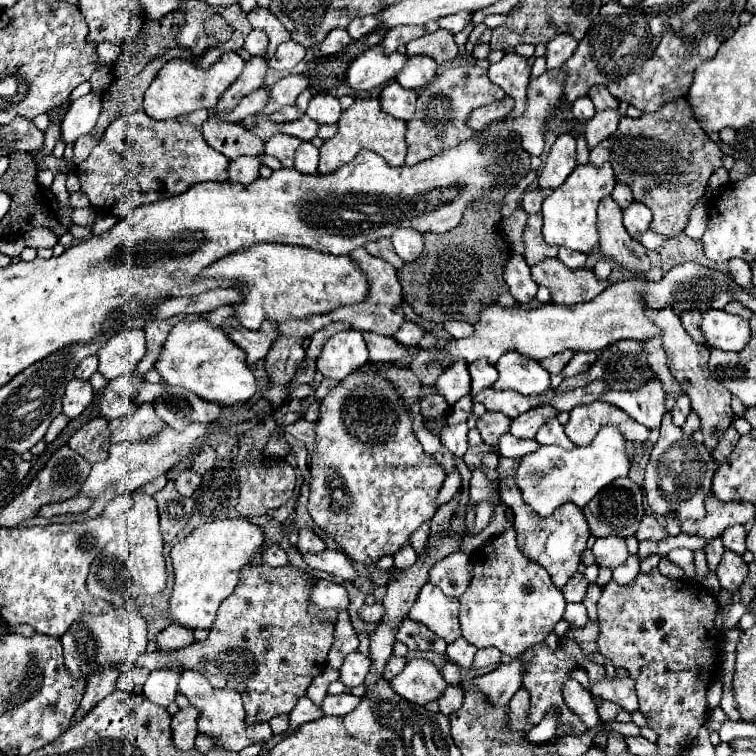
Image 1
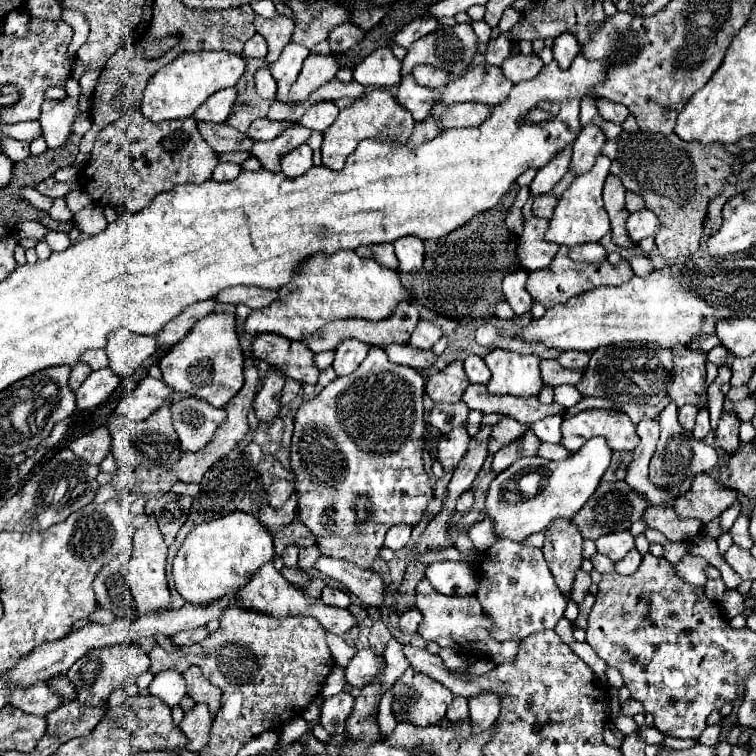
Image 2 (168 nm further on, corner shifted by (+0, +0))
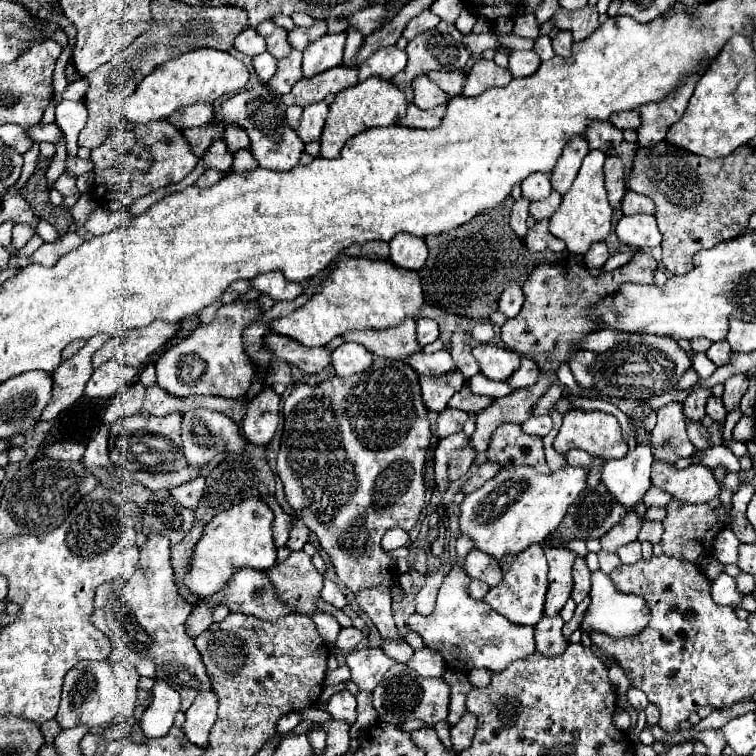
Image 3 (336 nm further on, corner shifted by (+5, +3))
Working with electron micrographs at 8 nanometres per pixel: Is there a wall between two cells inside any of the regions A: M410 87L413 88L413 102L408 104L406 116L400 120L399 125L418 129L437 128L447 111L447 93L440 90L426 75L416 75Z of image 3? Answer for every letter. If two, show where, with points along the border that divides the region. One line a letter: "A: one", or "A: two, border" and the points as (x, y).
A: two, border (412, 103), (423, 109), (429, 109), (442, 103), (445, 104)

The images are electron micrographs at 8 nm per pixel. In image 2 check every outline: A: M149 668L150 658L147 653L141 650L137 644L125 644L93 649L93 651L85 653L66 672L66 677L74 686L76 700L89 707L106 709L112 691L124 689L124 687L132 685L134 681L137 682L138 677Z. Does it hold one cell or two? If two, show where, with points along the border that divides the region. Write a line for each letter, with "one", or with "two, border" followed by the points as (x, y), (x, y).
A: one

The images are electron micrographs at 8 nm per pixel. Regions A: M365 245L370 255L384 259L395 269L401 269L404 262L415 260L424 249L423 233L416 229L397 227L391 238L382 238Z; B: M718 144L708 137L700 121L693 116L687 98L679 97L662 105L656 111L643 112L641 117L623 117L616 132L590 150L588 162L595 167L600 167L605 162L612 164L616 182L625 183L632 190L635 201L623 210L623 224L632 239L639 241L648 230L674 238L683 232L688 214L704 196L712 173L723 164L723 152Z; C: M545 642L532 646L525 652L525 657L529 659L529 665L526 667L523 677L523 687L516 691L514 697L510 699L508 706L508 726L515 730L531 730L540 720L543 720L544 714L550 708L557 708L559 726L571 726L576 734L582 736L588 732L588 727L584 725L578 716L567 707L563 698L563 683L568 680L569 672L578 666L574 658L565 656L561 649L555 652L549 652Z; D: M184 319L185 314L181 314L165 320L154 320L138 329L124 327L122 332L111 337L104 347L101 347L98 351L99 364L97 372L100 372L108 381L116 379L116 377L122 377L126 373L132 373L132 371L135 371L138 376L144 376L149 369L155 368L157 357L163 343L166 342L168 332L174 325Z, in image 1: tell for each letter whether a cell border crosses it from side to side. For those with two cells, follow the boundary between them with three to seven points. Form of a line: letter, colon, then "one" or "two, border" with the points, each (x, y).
A: two, border (391, 238), (392, 248), (405, 261)
B: two, border (635, 200), (642, 202), (649, 209), (651, 213), (650, 229)
C: two, border (522, 687), (527, 690), (530, 697), (528, 719), (534, 725)
D: two, border (142, 327), (146, 350), (137, 363), (136, 371)

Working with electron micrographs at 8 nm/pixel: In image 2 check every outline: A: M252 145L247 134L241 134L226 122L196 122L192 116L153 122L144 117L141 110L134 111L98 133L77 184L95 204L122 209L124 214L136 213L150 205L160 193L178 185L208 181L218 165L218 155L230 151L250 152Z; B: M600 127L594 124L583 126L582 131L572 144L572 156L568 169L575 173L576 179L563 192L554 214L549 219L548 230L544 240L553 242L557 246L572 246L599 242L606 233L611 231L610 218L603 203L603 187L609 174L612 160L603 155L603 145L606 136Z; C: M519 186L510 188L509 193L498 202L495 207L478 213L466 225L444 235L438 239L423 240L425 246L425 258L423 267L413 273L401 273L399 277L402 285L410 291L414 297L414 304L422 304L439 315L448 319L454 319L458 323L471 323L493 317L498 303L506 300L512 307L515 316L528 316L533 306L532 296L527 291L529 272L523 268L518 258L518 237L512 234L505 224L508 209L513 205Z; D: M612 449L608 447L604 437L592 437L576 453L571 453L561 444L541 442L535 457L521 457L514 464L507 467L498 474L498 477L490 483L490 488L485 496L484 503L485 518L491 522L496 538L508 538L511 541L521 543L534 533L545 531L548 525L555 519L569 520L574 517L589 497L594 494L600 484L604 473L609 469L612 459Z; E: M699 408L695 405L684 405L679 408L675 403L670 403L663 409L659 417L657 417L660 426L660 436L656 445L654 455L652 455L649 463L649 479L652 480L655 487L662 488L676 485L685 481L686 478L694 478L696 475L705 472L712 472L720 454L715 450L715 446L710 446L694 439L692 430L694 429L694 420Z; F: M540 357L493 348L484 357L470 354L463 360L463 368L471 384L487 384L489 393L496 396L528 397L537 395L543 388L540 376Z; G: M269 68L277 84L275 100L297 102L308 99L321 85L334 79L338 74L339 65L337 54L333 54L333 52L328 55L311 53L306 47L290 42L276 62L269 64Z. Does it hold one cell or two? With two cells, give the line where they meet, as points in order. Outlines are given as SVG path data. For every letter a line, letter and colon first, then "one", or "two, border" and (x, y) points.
A: two, border (197, 122), (197, 131), (203, 140), (218, 154)
B: two, border (601, 154), (595, 159), (590, 168), (577, 176)
C: two, border (523, 269), (513, 270), (502, 280), (501, 288), (505, 299)
D: two, border (573, 454), (561, 460), (549, 460), (542, 456), (537, 456)
E: two, border (679, 408), (677, 411), (678, 422), (691, 432)
F: two, border (483, 357), (484, 364), (490, 371), (487, 384)
G: two, border (310, 52), (303, 60), (297, 77), (288, 89), (287, 95), (279, 99)

